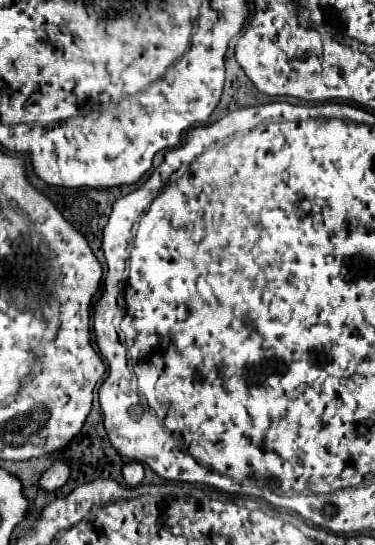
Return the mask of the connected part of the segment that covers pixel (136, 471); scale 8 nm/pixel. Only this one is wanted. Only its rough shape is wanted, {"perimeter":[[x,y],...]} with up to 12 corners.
{"perimeter":[[136,461],[126,463],[122,469],[124,481],[130,487],[140,485],[144,467]]}

